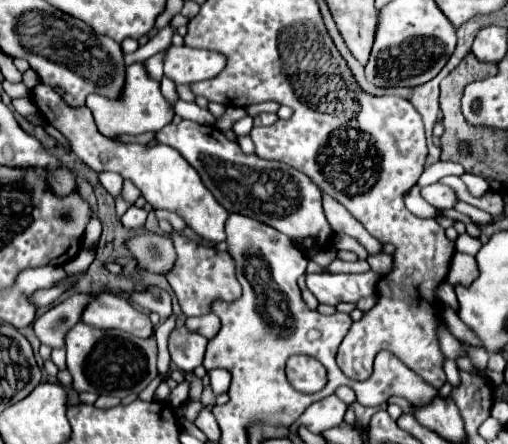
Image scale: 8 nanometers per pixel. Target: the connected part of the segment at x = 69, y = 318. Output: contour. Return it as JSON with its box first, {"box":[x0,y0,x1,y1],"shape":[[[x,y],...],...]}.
{"box":[33,295,89,347],"shape":[[[73,295],[61,305],[39,315],[33,323],[39,341],[49,347],[65,347],[65,333],[79,323],[87,303],[89,303],[87,295]]]}

